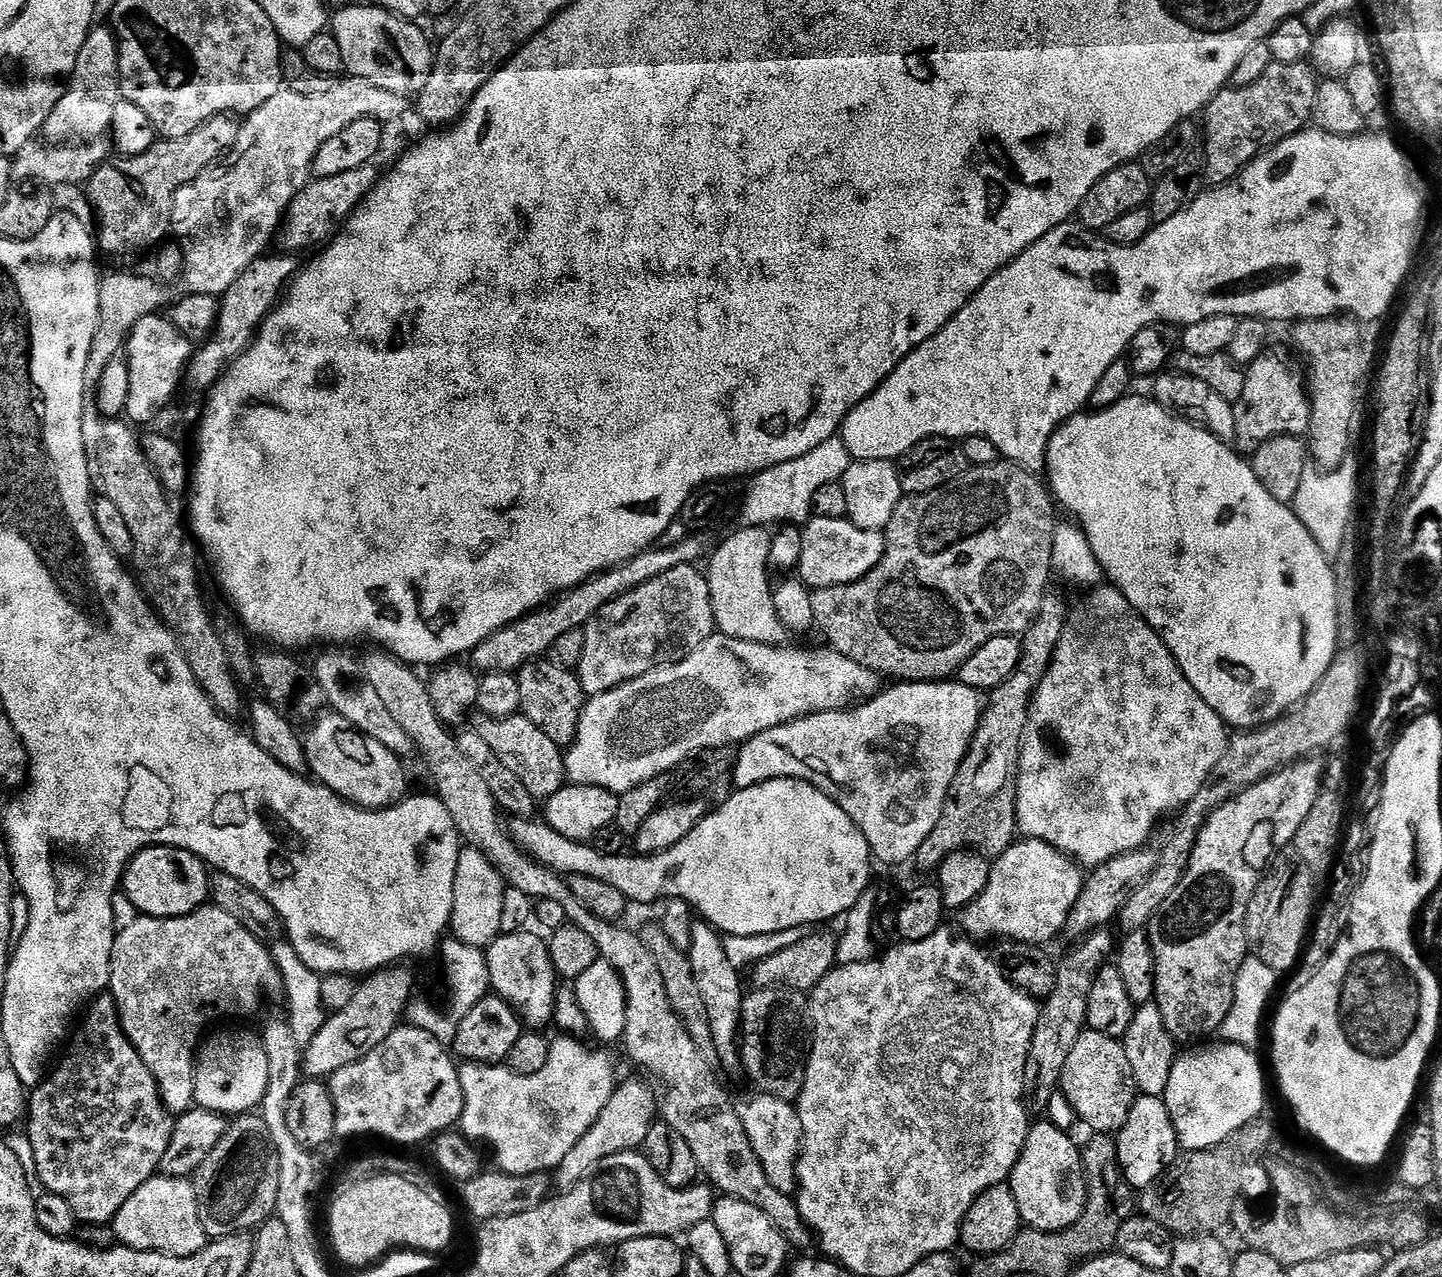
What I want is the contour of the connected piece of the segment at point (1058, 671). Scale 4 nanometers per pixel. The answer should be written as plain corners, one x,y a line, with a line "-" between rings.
1097,586
1085,596
1088,597
1077,608
1075,605
1071,609
1068,625
1062,634
1062,642
1058,642
1058,650
1054,652
1054,658
1046,670
1046,678
1032,696
1031,727
1045,728
1060,743
1060,748
1051,748
1042,737
1035,734
1025,739
1024,750
1020,755
1016,823
1027,839
1040,839
1071,857
1085,869
1095,870
1101,864
1109,864
1111,860
1124,856
1127,852
1135,852
1137,848
1145,847
1151,841
1148,839
1151,838
1156,823
1163,816
1171,817
1188,805
1194,794
1198,794
1198,790
1202,790
1202,786
1212,779
1212,771
1218,766
1218,762
1222,762
1222,754
1228,749
1230,732
1224,720
1200,697
1198,690
1190,686
1186,674
1182,674
1178,662
1170,654
1162,638
1143,620
1138,610
1130,606
1130,602
1117,588

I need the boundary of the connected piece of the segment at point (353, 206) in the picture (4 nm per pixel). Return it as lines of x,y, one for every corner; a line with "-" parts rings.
375,163
363,164
358,166
358,170
346,170
346,174
321,176
308,183
292,199
284,214
282,231
278,236
278,244
280,240
281,246
284,247
281,249
288,254
300,254
303,248
315,249
331,240
376,187
376,167

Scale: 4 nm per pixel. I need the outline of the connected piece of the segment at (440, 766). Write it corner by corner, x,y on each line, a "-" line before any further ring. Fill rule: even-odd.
372,651
376,652
368,652
362,659
362,679
374,686
375,692
390,710
391,717
397,719
412,739
415,751
418,754
420,751
420,756
436,783
435,795
440,797
442,806
450,810
450,818
454,818
454,826
461,841
469,849
483,852
485,858
500,872
507,887
522,890
522,894
537,902
549,900
561,904
569,921
579,930
590,934
602,959
619,972
628,998
622,1045
628,1051
629,1058
638,1067
645,1068
653,1081
661,1080
664,1083
668,1093
665,1096
663,1093
662,1096
663,1123
678,1130
678,1134
686,1138
686,1146
690,1146
694,1154
697,1169
703,1175
704,1172
708,1175
707,1183
717,1193
750,1202
750,1206
758,1206
772,1219
789,1245
796,1247
797,1244
804,1248
811,1240
813,1243
814,1233
800,1217
800,1208
795,1199
770,1184
762,1162
739,1120
737,1105
724,1093
724,1084
712,1069
713,1061
701,1054
698,1046
694,1046
690,1034
680,1021
680,1016
668,997
662,970
658,970
658,962
654,962
654,954
650,954
643,935
639,931
631,932
625,926
611,924
590,914
590,910
583,908
578,898
574,898
568,880
561,873
542,866
519,848
511,831
500,821
502,809
496,805
494,794
490,794
490,786
486,786
486,781
470,763
470,758
458,750
453,733
448,733
451,731
438,718
434,702
428,693
428,685
423,679
420,681
420,676
416,673
419,671
391,652

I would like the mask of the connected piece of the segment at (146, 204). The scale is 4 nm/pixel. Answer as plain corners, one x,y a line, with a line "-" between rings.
220,112
214,118
210,118
201,124
194,134
186,138
157,139
146,154
137,156
125,156
123,158
109,159
101,166
91,178
88,179
86,191
96,207
96,220
100,223
98,228
98,248
101,253
108,256
136,256
139,252
148,252
165,243
166,237
173,231
172,211
176,205
176,195
182,186
194,182
207,168
213,167
234,150
238,142
241,121
235,115

